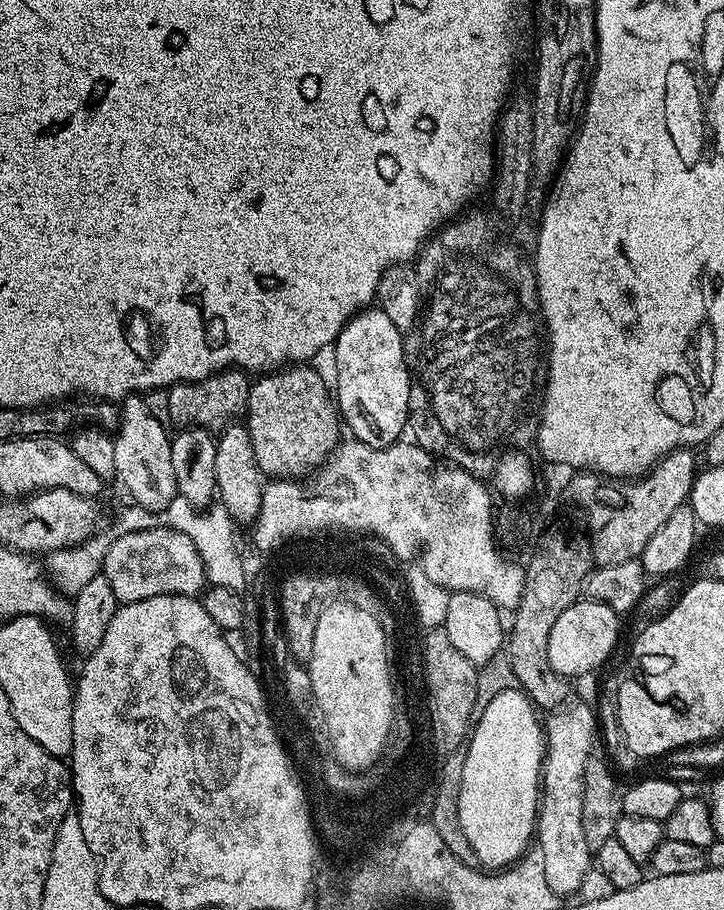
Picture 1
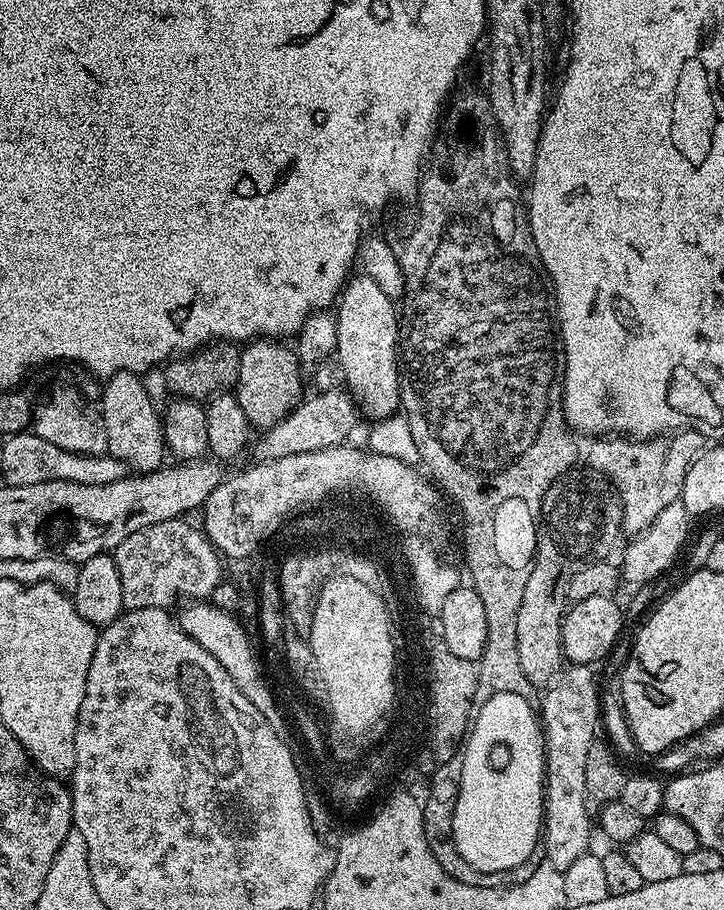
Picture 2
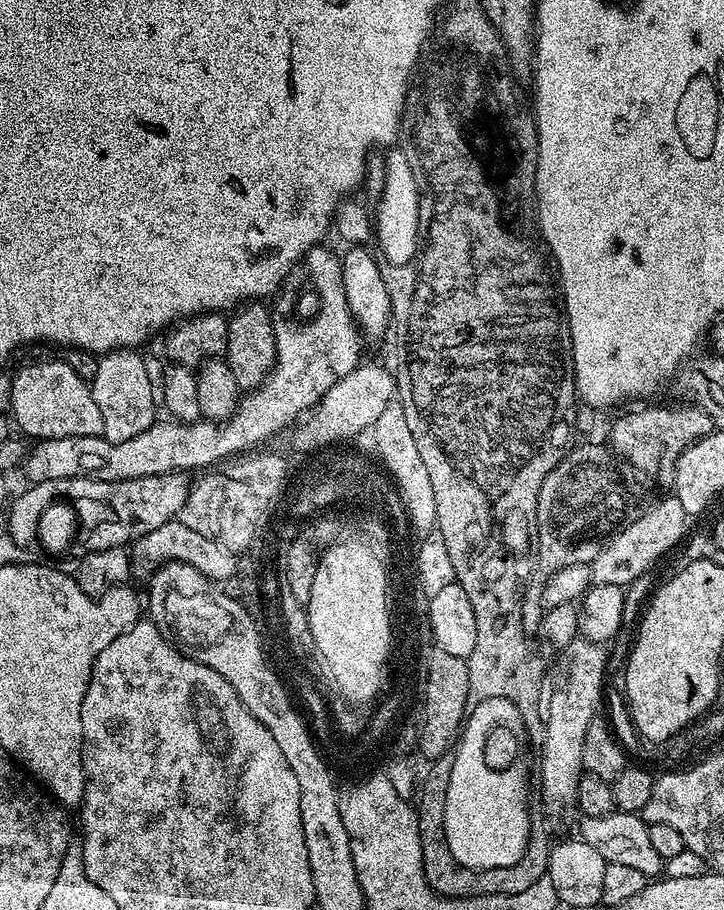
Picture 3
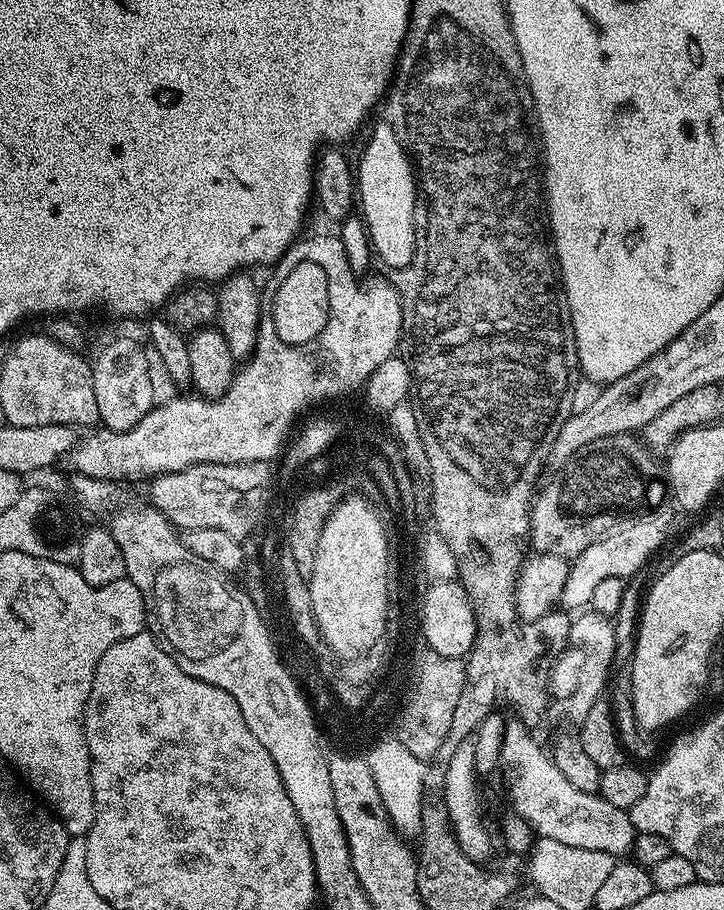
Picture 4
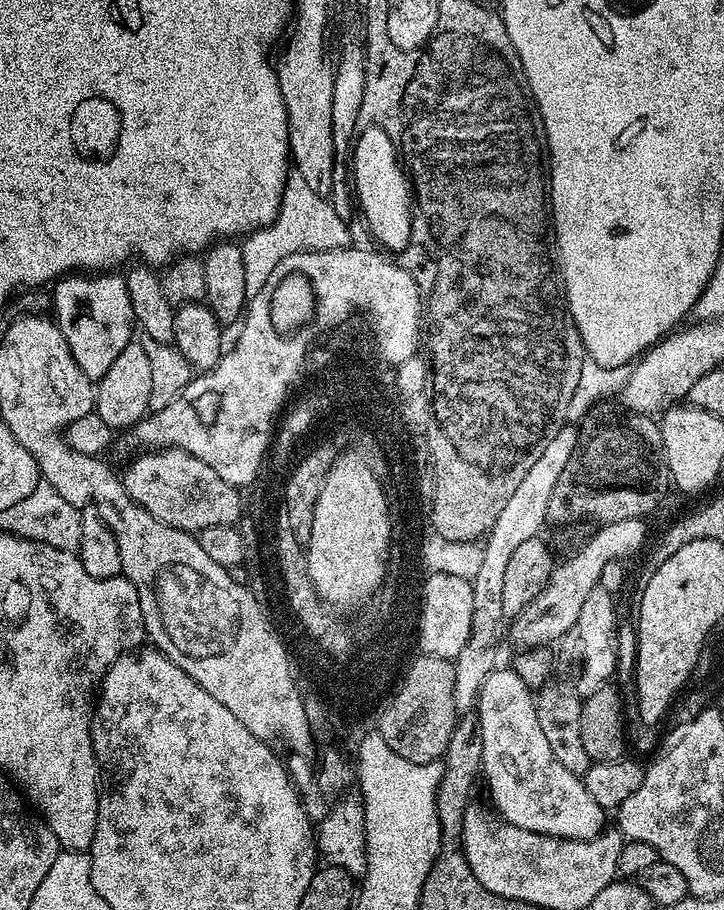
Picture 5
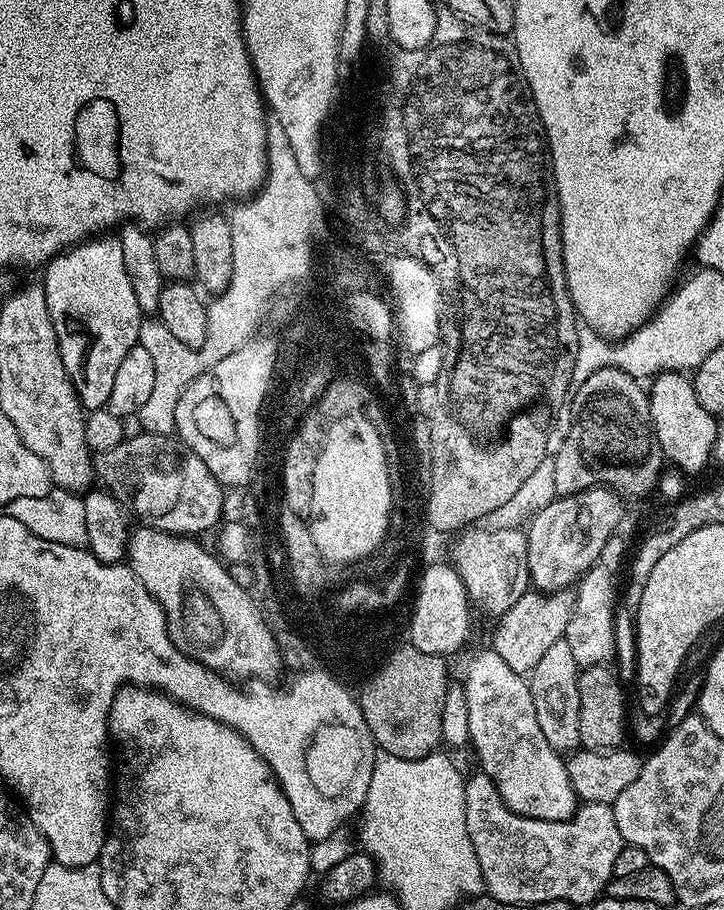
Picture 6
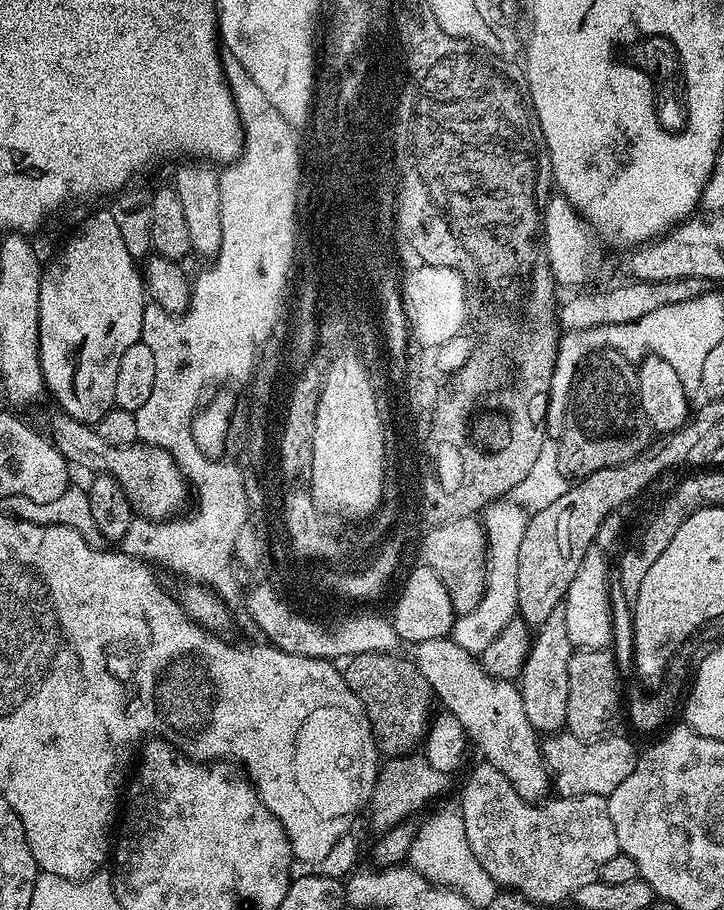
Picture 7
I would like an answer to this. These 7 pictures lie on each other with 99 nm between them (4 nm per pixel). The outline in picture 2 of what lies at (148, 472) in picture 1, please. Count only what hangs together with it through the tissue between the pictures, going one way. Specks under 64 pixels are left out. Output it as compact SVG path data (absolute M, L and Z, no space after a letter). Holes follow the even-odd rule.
M117 372L107 377L104 393L98 407L109 438L107 455L121 460L125 469L133 473L155 472L165 463L166 445L161 413L154 410L150 397L146 394L143 379L134 372Z

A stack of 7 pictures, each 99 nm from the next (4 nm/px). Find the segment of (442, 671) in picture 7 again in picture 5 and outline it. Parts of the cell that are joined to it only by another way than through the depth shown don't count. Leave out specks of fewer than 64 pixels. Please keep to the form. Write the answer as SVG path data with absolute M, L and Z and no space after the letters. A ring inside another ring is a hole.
M500 666L485 678L476 700L474 715L480 726L478 760L482 765L482 776L483 779L484 776L488 779L488 788L492 791L492 800L497 808L495 811L502 814L501 819L505 823L532 833L578 841L594 838L605 829L606 810L590 797L583 779L566 770L566 766L562 766L562 762L554 758L542 725L538 722L533 689L526 682L522 682L516 671L511 667Z

